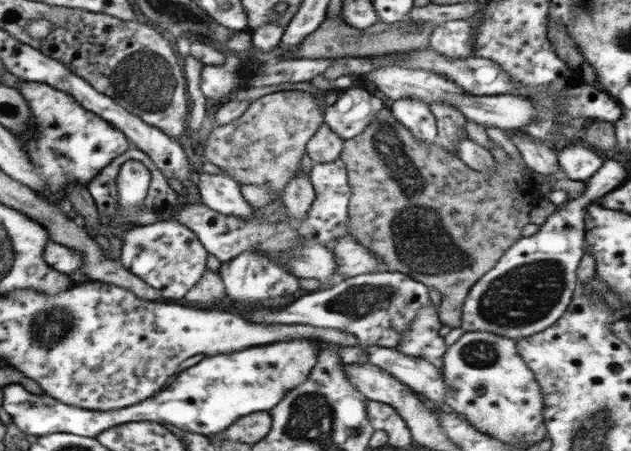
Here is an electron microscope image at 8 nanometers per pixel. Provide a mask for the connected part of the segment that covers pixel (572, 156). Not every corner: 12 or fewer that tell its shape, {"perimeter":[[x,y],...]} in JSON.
{"perimeter":[[580,141],[557,148],[564,176],[585,182],[604,162]]}

